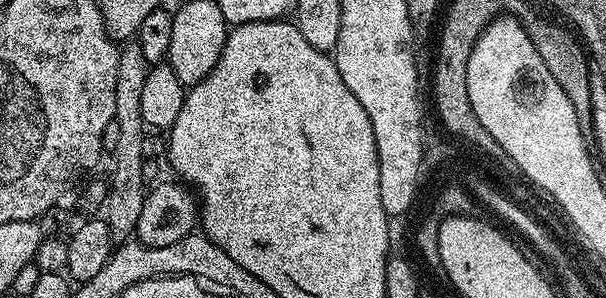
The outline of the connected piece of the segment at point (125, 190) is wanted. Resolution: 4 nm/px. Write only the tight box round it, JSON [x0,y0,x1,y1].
[104,43,148,243]

